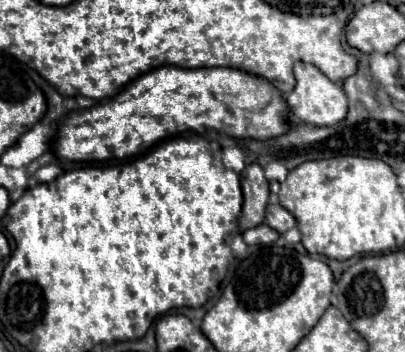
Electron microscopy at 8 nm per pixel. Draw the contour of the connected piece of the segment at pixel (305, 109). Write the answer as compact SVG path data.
M296 62L294 64L294 76L296 76L296 88L290 94L284 94L283 99L290 109L290 124L292 121L314 124L314 126L336 126L346 120L348 112L348 100L344 90L328 80L314 64Z

